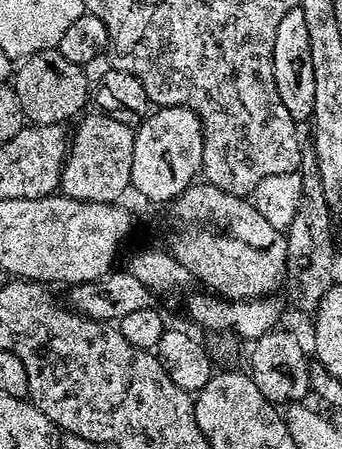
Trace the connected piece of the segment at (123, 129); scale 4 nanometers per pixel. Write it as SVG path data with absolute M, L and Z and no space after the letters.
M103 113L95 114L85 114L75 124L76 132L73 135L71 132L64 168L60 171L59 190L70 199L81 199L87 203L116 203L132 182L130 157L134 153L136 132L133 124L114 121L114 117Z

